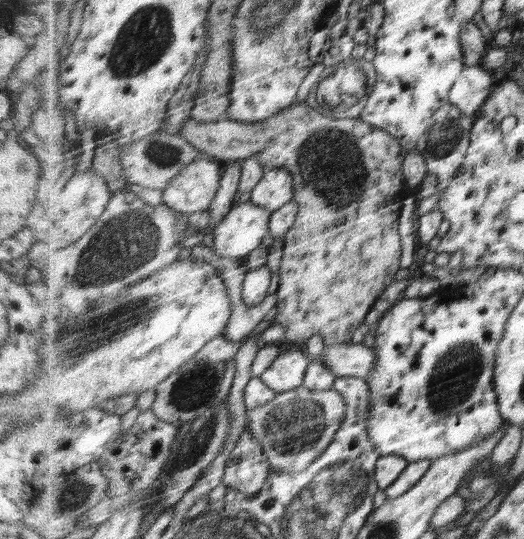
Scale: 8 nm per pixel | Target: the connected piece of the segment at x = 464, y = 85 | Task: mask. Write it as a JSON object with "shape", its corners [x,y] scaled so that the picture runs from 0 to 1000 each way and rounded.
{"shape":[[[922,121],[891,122],[861,167],[859,187],[878,199],[884,210],[908,217],[943,176],[947,161],[939,132]]]}

